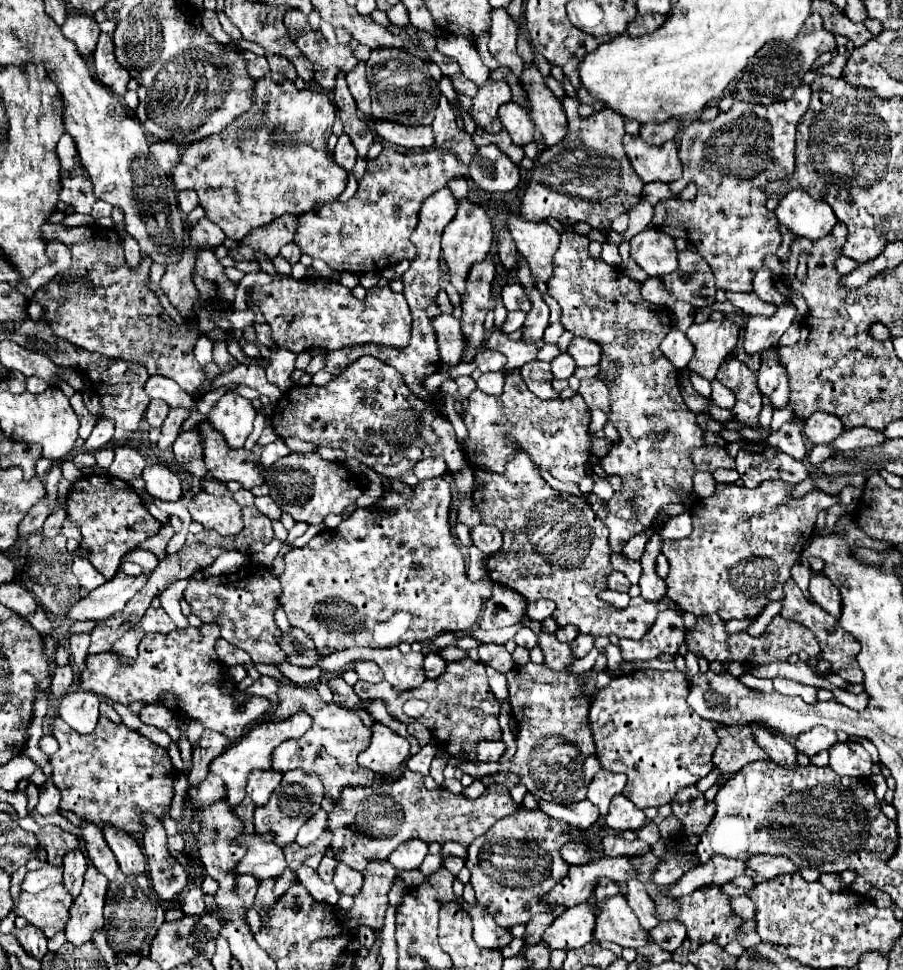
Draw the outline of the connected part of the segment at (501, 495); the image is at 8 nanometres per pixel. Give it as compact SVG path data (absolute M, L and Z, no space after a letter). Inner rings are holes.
M525 452L515 454L515 458L507 464L507 472L503 476L491 474L487 470L477 470L475 482L483 482L475 488L473 500L481 514L483 524L493 524L503 534L503 546L487 560L487 572L493 582L499 582L503 586L509 586L511 590L517 590L523 594L529 602L539 598L549 598L557 604L557 610L553 618L559 622L559 626L575 624L583 634L597 636L619 636L619 638L631 638L639 640L655 622L659 610L665 610L673 606L669 598L663 598L659 602L647 602L643 598L632 598L629 608L615 610L613 606L605 604L597 594L607 588L607 576L613 572L609 556L609 530L607 526L597 518L597 514L591 510L587 502L583 502L579 496L569 494L567 498L561 498L561 492L553 490L539 474L537 466L531 464L531 458Z

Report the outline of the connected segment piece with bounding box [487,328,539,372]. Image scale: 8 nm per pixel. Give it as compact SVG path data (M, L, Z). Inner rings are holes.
M499 328L493 330L493 334L491 334L491 338L487 342L489 342L491 348L495 348L501 354L507 356L505 372L521 368L525 362L531 362L533 358L537 358L537 352L539 352L539 346L533 346L533 342L521 342L521 340L513 342Z

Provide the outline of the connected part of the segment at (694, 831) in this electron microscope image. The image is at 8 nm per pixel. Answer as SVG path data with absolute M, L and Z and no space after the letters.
M685 786L685 790L679 790L677 798L673 798L671 808L677 820L683 824L685 836L701 836L709 826L717 804L707 800L697 786Z

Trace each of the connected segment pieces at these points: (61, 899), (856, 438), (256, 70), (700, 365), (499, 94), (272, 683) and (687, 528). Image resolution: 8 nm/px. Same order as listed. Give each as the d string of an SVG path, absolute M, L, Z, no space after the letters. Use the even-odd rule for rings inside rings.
M53 884L37 894L21 892L13 910L17 916L27 918L27 922L41 928L47 938L53 938L67 926L71 904L73 896L65 890L65 886Z
M853 428L853 430L845 430L845 434L841 438L835 438L835 442L831 444L837 450L855 450L855 448L865 448L865 446L877 446L881 442L885 442L887 436L883 432L875 432L869 428Z
M243 52L241 56L245 58L249 76L251 76L253 80L259 80L259 78L263 78L263 76L269 72L269 64L267 64L267 58L265 58L265 56L255 56L255 54L251 54L251 52Z
M707 320L703 324L693 324L685 336L695 344L697 352L689 362L687 370L703 376L705 380L715 380L715 374L727 354L735 348L739 328L727 320Z
M487 80L477 96L473 98L473 108L471 108L471 116L475 120L477 126L481 126L483 130L489 130L489 132L499 132L503 126L497 118L497 108L505 102L511 100L511 90L507 86L507 82L493 82L493 80Z
M261 676L257 682L253 682L253 686L249 686L245 690L245 694L257 694L257 696L265 696L271 700L271 704L275 706L279 700L277 700L277 688L281 686L281 682L277 678L271 678L271 676Z
M683 512L683 514L673 516L667 522L667 526L663 528L661 536L663 538L687 538L689 532L691 532L691 514L689 512Z

